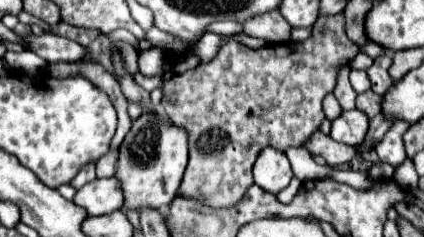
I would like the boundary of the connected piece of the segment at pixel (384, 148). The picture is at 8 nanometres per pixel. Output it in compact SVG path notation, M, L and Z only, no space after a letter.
M394 123L390 127L386 137L376 147L376 153L378 153L380 161L386 161L386 163L396 167L406 159L404 141L402 141L402 135L406 133L406 129L408 129L408 123Z

